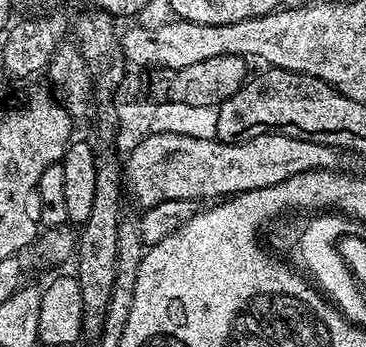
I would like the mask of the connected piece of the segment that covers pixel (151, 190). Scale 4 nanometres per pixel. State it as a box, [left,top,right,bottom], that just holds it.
[125,133,340,209]

